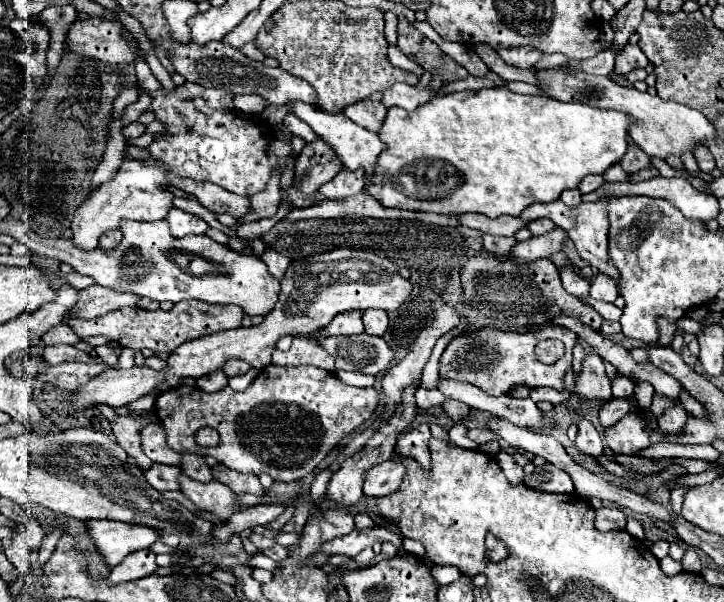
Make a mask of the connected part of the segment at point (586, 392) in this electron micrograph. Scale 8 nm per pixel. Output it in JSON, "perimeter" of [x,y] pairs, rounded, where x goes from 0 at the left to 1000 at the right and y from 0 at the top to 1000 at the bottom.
{"perimeter":[[[822,586],[808,590],[805,616],[794,640],[791,656],[797,656],[800,663],[844,659],[844,633],[836,616],[836,600],[827,590],[822,590]]]}

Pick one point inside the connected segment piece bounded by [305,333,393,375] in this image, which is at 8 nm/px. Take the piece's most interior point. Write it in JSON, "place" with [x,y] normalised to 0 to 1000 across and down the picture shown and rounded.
{"place":[511,590]}

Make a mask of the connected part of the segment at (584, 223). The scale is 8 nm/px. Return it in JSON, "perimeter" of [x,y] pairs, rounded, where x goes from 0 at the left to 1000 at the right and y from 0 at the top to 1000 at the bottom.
{"perimeter":[[[769,331],[764,337],[736,337],[736,341],[731,341],[728,347],[720,350],[720,364],[725,370],[733,370],[733,367],[747,364],[747,360],[761,364],[769,377],[775,377],[775,380],[780,380],[786,387],[786,397],[794,404],[802,430],[808,430],[827,453],[836,453],[836,457],[841,457],[841,460],[847,460],[852,467],[855,453],[852,453],[852,447],[847,444],[847,437],[841,434],[841,424],[838,424],[838,380],[841,380],[841,364],[838,364],[838,344],[836,344],[836,337],[838,334],[802,337],[794,347],[783,347],[775,331]]]}

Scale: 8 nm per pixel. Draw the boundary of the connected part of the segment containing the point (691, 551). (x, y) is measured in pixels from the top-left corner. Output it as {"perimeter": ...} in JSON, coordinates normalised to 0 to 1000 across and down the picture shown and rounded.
{"perimeter":[[[952,905],[952,912],[946,915],[946,929],[943,929],[943,949],[968,949],[968,929],[963,922],[963,912],[957,905]]]}

